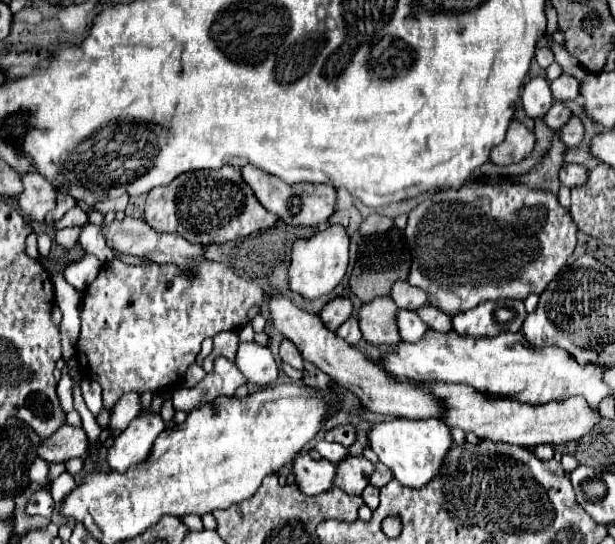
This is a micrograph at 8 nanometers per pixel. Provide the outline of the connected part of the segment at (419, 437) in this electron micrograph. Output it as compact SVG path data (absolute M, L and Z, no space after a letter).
M395 418L389 422L379 422L369 428L369 446L403 486L419 488L425 486L433 474L441 468L447 450L451 450L451 432L439 418L429 420L409 420Z

